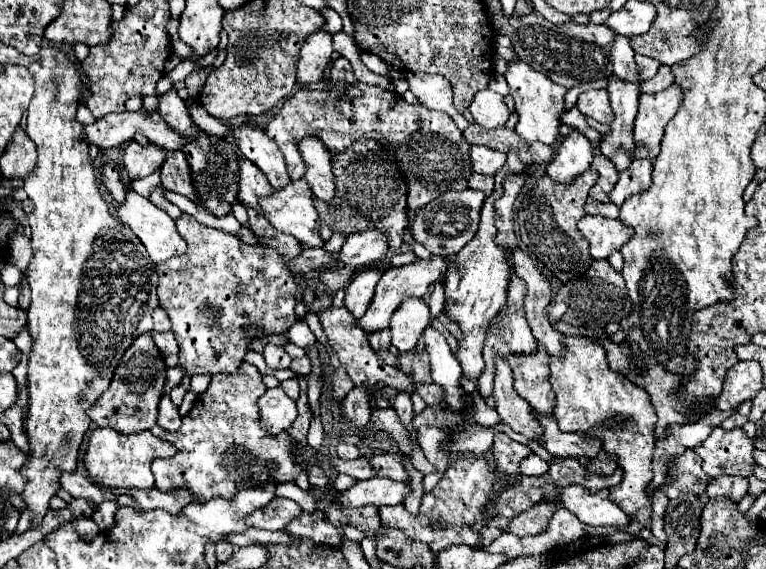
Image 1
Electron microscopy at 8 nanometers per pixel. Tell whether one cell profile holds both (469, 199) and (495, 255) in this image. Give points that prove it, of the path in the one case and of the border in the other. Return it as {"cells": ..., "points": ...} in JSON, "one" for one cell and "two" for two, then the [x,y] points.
{"cells":"two","points":[[452,260],[454,256],[457,256],[457,253],[461,251],[461,249],[476,235],[480,223],[481,209],[484,200],[486,199],[486,196]]}

